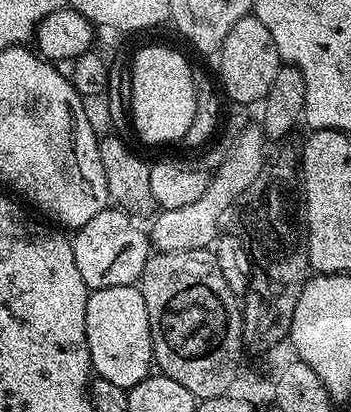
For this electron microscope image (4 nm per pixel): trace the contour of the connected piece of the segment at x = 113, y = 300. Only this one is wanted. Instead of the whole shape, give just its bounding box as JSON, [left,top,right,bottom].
[87,285,154,388]

